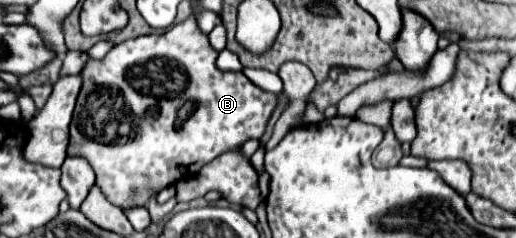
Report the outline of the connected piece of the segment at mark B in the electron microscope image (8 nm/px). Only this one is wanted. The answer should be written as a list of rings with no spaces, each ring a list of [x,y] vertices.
[[[190,16],[164,34],[146,34],[120,42],[102,60],[86,64],[82,72],[84,84],[70,124],[68,156],[80,156],[90,162],[98,188],[112,204],[144,206],[152,192],[160,192],[180,180],[180,166],[196,170],[234,146],[264,134],[276,96],[254,86],[242,72],[218,70],[216,56],[218,52],[210,46],[208,36],[200,32],[196,18]]]

